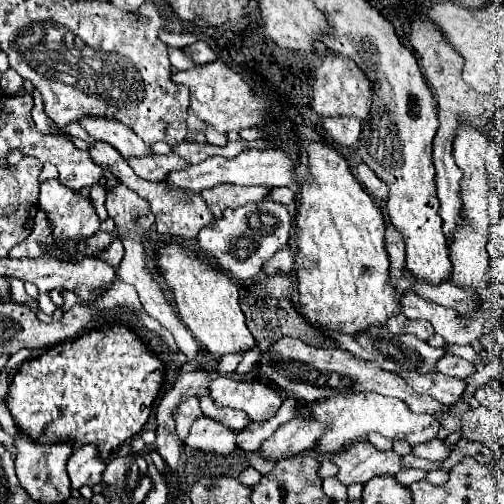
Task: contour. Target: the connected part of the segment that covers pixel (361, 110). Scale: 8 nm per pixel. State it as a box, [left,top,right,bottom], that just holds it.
[313,55,371,119]

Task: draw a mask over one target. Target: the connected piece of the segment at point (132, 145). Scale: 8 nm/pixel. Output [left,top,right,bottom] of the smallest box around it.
[77,117,151,157]

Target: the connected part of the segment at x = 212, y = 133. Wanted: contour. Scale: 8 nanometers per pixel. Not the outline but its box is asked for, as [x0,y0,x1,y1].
[205,125,227,146]

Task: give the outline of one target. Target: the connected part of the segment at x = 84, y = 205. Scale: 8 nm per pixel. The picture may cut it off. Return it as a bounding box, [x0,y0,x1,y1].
[39,179,101,239]

